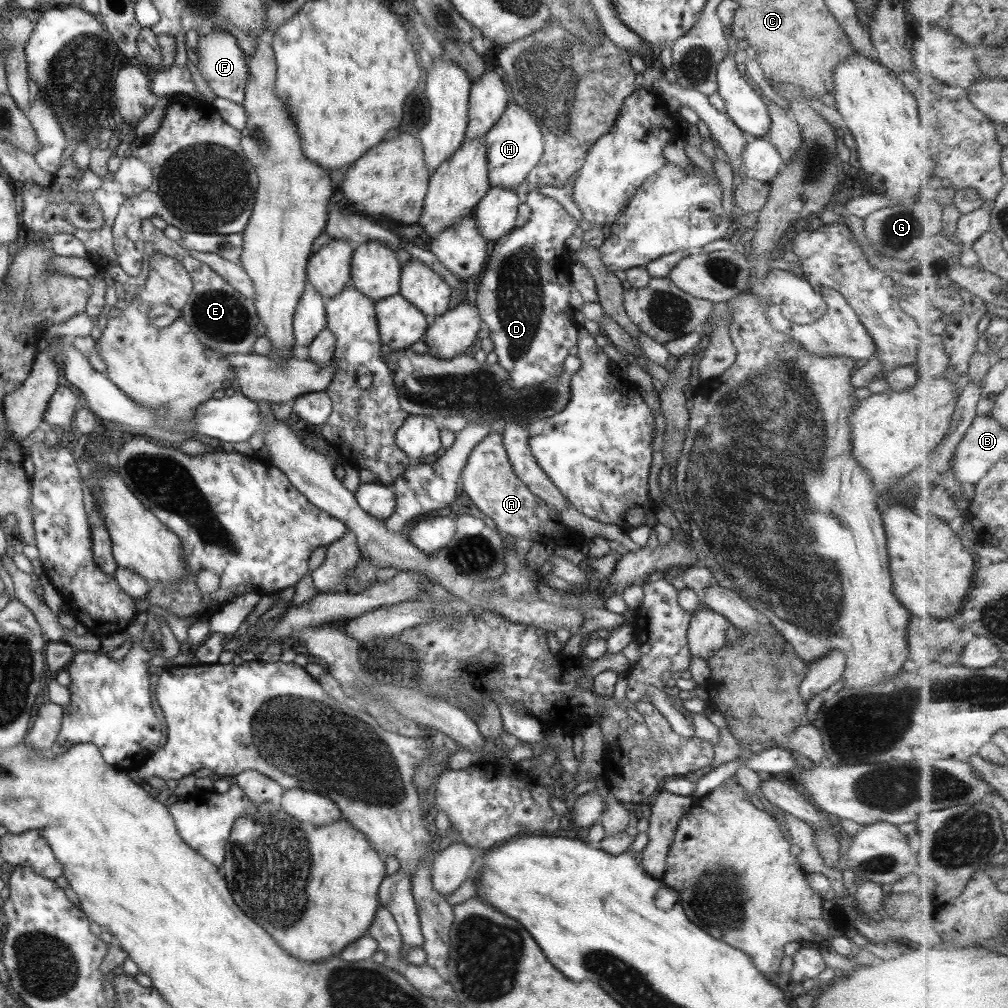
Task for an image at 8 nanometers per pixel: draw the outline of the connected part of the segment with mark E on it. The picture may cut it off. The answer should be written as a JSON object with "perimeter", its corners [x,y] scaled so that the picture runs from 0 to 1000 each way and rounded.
{"perimeter":[[[147,218],[142,221],[141,234],[144,252],[162,251],[172,255],[188,274],[190,289],[179,308],[179,314],[188,323],[189,329],[194,331],[196,337],[217,353],[251,350],[251,341],[256,334],[254,323],[257,317],[250,297],[243,296],[231,288],[219,274],[186,252],[179,242],[168,238]]]}

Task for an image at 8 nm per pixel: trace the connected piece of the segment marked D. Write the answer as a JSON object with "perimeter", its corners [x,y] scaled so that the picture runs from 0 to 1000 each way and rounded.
{"perimeter":[[[530,187],[525,188],[520,201],[526,206],[524,220],[486,246],[471,298],[489,340],[492,361],[505,373],[509,387],[535,383],[555,373],[564,345],[571,342],[574,326],[566,316],[570,308],[563,300],[567,251],[559,241],[573,220],[552,198]]]}

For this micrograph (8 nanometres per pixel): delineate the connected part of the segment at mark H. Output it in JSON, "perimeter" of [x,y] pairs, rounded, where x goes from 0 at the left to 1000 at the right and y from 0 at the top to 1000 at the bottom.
{"perimeter":[[[505,101],[496,114],[495,120],[487,125],[479,135],[486,185],[510,187],[523,175],[523,171],[533,163],[539,152],[538,135],[533,123],[521,109]]]}

